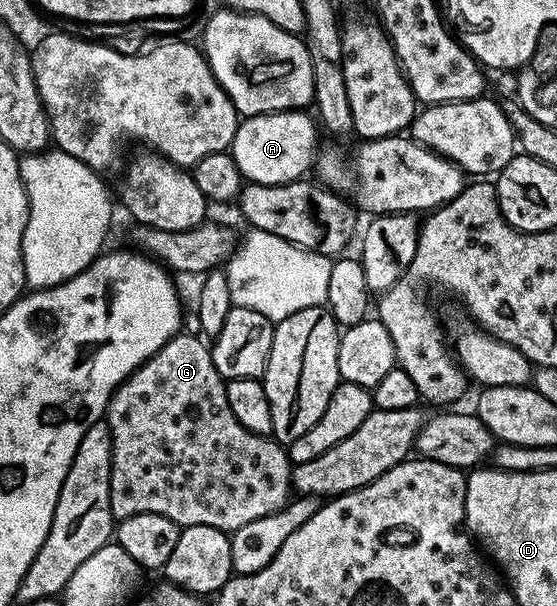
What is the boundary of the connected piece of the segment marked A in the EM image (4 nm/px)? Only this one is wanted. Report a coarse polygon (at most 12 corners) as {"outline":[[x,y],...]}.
{"outline":[[302,109],[247,115],[228,153],[243,180],[301,180],[319,128]]}

